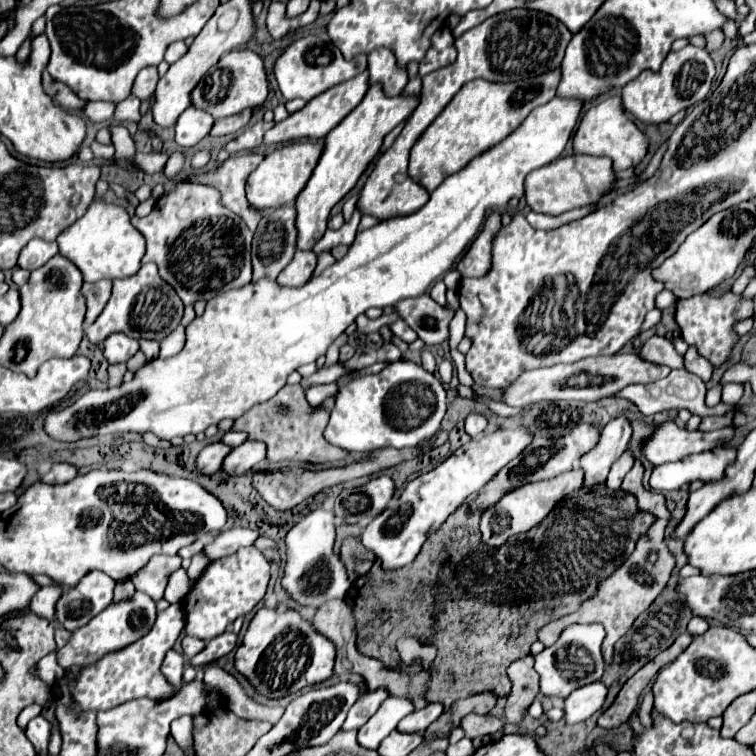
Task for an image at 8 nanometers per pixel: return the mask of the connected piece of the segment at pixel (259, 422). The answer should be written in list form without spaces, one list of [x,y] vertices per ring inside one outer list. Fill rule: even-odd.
[[[286,385],[278,391],[270,403],[256,405],[252,411],[244,413],[240,419],[234,421],[232,431],[242,431],[248,435],[248,441],[262,441],[268,447],[266,459],[268,463],[280,461],[296,461],[298,465],[304,463],[308,467],[320,463],[340,463],[348,459],[348,451],[330,445],[324,439],[324,429],[328,425],[328,411],[312,409],[304,399],[304,389],[300,385]],[[276,407],[288,407],[288,411],[276,411]]]

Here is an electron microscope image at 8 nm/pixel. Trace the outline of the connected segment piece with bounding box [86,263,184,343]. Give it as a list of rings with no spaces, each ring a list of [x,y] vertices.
[[[146,263],[140,267],[140,271],[126,279],[114,279],[112,281],[112,295],[106,303],[100,317],[86,329],[86,337],[92,343],[98,343],[106,339],[110,333],[122,331],[128,337],[134,339],[156,339],[162,341],[182,319],[184,305],[178,293],[158,275],[154,263]]]

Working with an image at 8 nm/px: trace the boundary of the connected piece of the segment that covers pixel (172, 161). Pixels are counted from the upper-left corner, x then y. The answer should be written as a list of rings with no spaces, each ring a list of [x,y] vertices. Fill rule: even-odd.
[[[174,151],[174,153],[170,155],[170,159],[168,159],[168,163],[166,163],[164,175],[174,181],[174,179],[178,177],[178,173],[184,169],[184,161],[186,161],[186,155],[180,153],[180,151]]]

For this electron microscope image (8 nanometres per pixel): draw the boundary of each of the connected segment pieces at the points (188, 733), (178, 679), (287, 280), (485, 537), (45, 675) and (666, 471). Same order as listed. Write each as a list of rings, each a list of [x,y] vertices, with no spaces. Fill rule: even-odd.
[[[182,715],[172,721],[172,737],[182,747],[182,751],[192,753],[192,717]]]
[[[170,649],[168,651],[168,655],[166,655],[166,659],[164,659],[164,663],[162,663],[162,673],[164,673],[164,677],[168,679],[168,683],[174,687],[180,687],[180,685],[184,685],[184,681],[182,681],[182,671],[184,671],[184,657],[180,655],[180,653],[176,653],[174,649]]]
[[[296,251],[290,265],[278,275],[276,283],[282,287],[300,287],[312,277],[314,267],[316,267],[316,255],[312,251],[306,253]]]
[[[572,469],[554,479],[540,481],[540,483],[528,483],[524,487],[518,487],[516,491],[510,491],[508,495],[504,495],[504,499],[500,499],[500,503],[496,503],[496,507],[490,507],[482,515],[480,519],[482,541],[490,547],[502,547],[510,537],[518,533],[526,533],[532,527],[538,527],[548,517],[548,513],[556,507],[556,503],[560,503],[560,499],[564,499],[570,491],[580,489],[582,479],[584,479],[582,469]]]
[[[52,651],[50,655],[46,655],[46,657],[40,661],[38,677],[40,677],[48,687],[52,687],[52,685],[56,683],[58,675],[64,675],[64,669],[56,663],[56,651]]]
[[[722,445],[710,451],[688,455],[680,463],[666,463],[654,467],[650,475],[650,487],[656,491],[674,491],[694,481],[710,483],[720,481],[726,475],[726,467],[736,461],[736,449]]]

